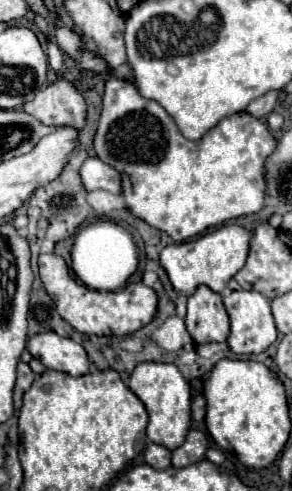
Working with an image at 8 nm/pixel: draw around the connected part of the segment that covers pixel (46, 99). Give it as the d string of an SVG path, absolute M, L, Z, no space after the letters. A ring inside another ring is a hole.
M57 80L37 92L35 98L23 106L23 110L45 126L71 126L81 130L87 120L87 104L67 80Z

